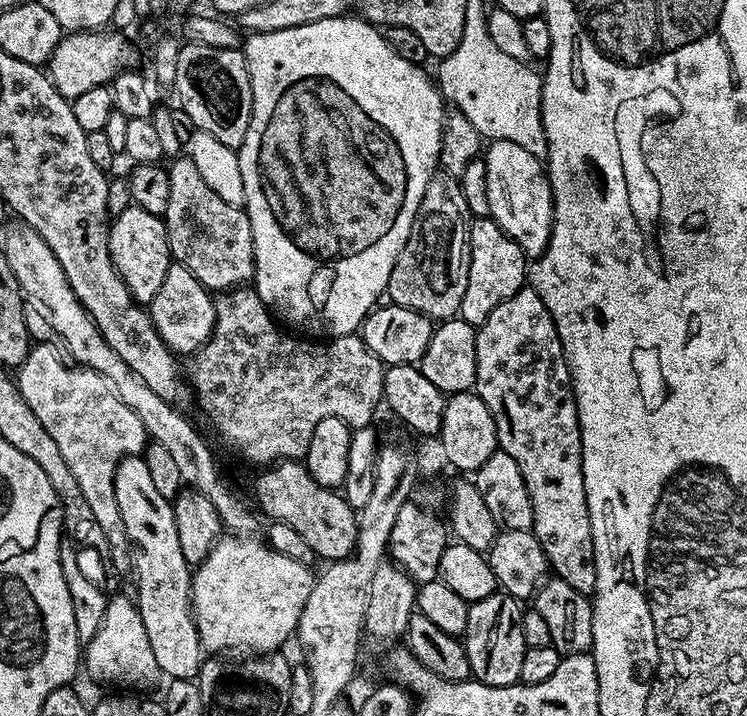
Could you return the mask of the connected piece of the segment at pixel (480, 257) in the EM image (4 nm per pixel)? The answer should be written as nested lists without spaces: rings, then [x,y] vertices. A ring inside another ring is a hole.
[[[491,218],[473,219],[470,226],[470,274],[466,278],[466,294],[462,294],[459,319],[465,320],[477,330],[481,328],[496,307],[502,306],[502,302],[506,302],[506,298],[514,298],[514,294],[518,294],[518,290],[525,287],[529,272],[529,261],[526,259],[524,251],[518,246],[518,242],[514,242]]]

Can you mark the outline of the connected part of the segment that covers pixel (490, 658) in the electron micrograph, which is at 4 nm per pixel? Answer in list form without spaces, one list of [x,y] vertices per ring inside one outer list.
[[[503,590],[491,592],[486,598],[468,605],[468,625],[462,637],[466,658],[470,658],[472,676],[491,688],[505,688],[517,683],[522,674],[522,618],[525,609],[521,601]]]

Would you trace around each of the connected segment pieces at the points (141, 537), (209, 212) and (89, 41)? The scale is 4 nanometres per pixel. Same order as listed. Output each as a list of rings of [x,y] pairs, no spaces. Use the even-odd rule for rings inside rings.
[[[143,455],[127,456],[122,462],[118,462],[114,474],[114,496],[118,498],[122,526],[126,526],[126,534],[134,549],[134,581],[136,580],[137,588],[134,601],[141,614],[142,625],[146,628],[150,648],[154,650],[155,661],[165,677],[174,680],[196,680],[200,674],[202,649],[196,620],[192,617],[192,572],[186,558],[182,558],[178,526],[174,526],[172,501],[162,498],[161,493],[154,487]]]
[[[181,154],[167,165],[170,202],[163,214],[166,234],[175,263],[186,266],[202,286],[219,294],[247,285],[255,277],[254,238],[250,218],[241,206],[222,202],[198,175],[194,162]]]
[[[97,30],[94,32],[68,32],[61,35],[58,46],[54,54],[48,59],[46,71],[52,78],[52,84],[64,99],[71,102],[78,98],[78,94],[86,94],[86,90],[103,88],[111,85],[113,80],[120,72],[129,71],[136,60],[136,52],[132,49],[132,44],[127,40],[128,37],[123,31],[117,30]]]

